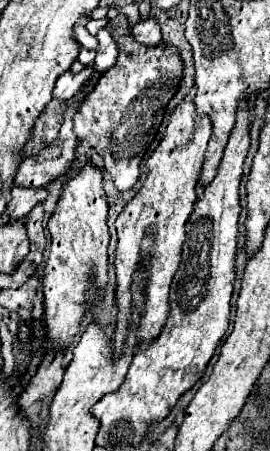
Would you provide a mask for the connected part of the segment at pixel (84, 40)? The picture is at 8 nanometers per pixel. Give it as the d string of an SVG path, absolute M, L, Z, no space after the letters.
M80 18L80 22L76 22L74 26L74 34L81 45L90 50L95 50L98 44L95 37L91 36L86 30L90 18Z

